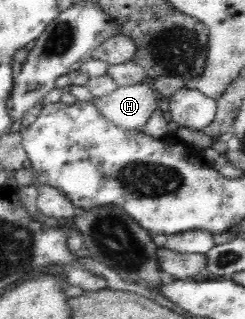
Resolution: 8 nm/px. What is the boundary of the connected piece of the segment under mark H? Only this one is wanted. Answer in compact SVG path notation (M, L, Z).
M148 81L119 86L109 95L91 98L105 119L125 131L143 132L145 123L158 108L158 101Z

